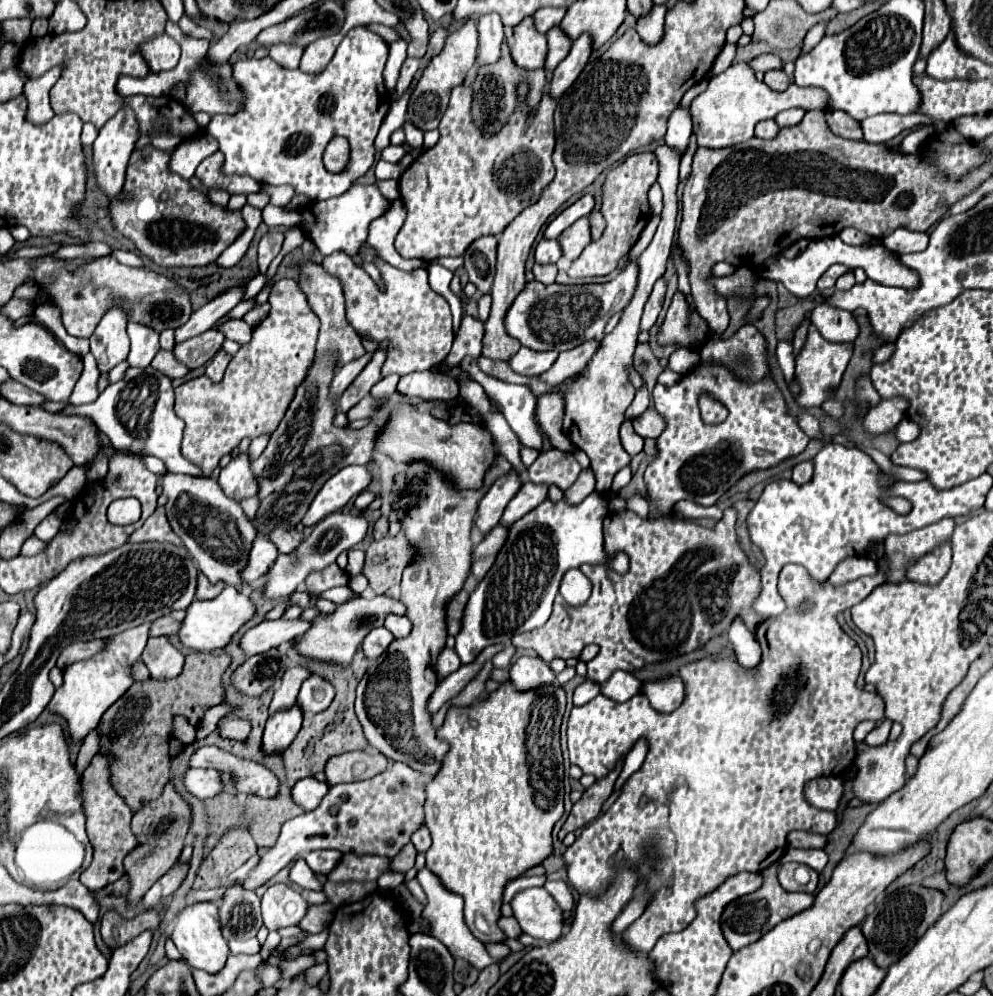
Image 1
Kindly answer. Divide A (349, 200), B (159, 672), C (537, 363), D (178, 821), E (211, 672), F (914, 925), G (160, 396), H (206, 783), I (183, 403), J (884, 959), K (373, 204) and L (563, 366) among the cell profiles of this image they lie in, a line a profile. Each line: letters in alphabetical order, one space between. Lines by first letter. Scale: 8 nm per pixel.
A K
B
C
D
E
F J
G
H
I
L

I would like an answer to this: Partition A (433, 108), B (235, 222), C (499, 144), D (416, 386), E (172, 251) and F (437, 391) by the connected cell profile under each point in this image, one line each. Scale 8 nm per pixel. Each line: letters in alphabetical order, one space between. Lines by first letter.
A
B E
C
D F

